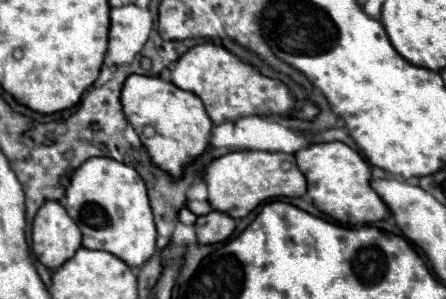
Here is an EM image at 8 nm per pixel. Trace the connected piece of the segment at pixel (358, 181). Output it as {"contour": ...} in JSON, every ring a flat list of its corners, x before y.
{"contour":[[329,142,329,144,313,144,295,154,299,170,307,178,307,194,313,204,333,220,345,226,359,224,375,224,387,220,391,216,389,208,379,200,377,192,371,188,371,170,367,162,347,144]]}

